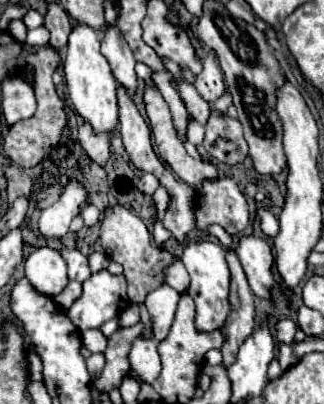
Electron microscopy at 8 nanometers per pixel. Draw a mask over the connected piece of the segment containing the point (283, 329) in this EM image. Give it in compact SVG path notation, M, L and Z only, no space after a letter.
M283 319L277 323L277 341L281 343L293 343L293 335L295 335L295 323L291 319Z

